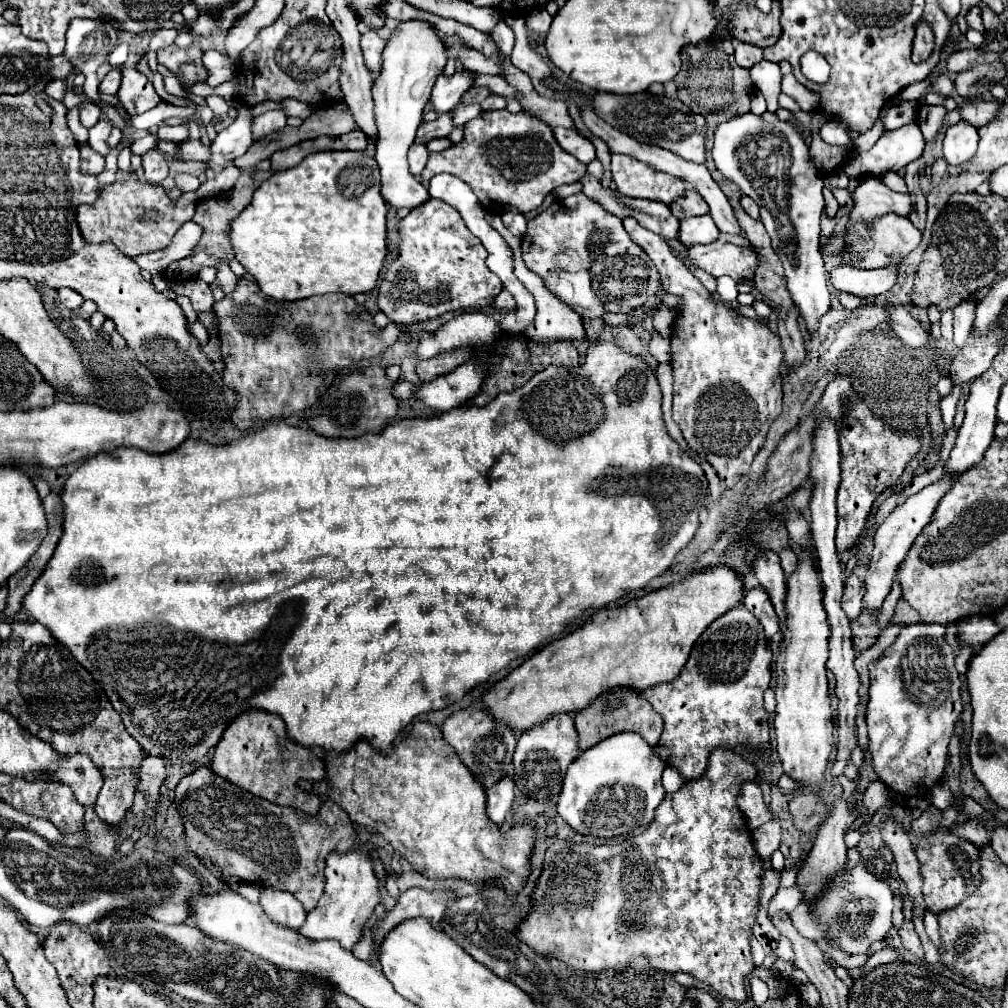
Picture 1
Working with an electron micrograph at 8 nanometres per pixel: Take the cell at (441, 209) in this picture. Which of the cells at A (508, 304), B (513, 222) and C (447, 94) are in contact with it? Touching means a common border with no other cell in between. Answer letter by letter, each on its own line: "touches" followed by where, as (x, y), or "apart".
A: touches (496, 297)
B: apart
C: apart

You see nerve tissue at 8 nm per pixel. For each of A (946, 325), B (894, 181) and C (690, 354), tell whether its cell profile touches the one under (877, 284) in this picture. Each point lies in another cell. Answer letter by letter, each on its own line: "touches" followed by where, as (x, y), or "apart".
A: apart
B: apart
C: apart

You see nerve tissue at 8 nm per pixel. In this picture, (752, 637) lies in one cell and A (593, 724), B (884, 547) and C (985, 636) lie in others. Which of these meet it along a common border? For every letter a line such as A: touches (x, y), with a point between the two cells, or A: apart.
A: touches (658, 714)
B: apart
C: apart

